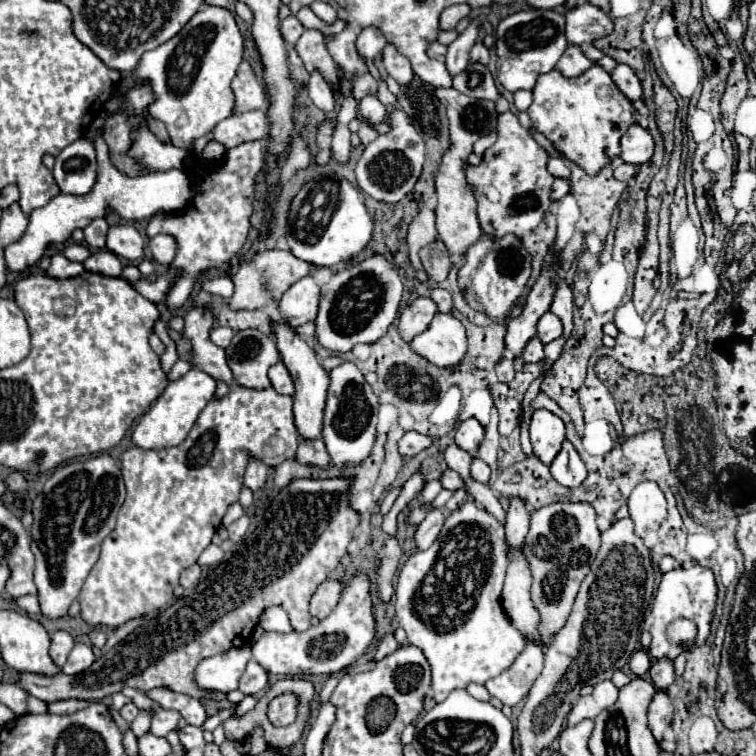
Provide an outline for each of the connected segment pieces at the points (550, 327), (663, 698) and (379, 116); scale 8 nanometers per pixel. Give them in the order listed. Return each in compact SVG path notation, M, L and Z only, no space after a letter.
M547 312L539 324L537 324L537 336L543 344L549 344L553 340L557 340L559 336L563 334L563 326L561 326L561 320L553 314L553 312Z
M659 690L655 696L653 696L653 702L649 706L649 728L655 736L655 740L663 740L663 732L665 728L671 726L671 720L673 720L673 704L669 700L669 696Z
M367 96L361 100L361 114L363 118L371 124L371 126L377 126L377 124L383 124L387 120L387 110L385 106L375 98L375 96Z

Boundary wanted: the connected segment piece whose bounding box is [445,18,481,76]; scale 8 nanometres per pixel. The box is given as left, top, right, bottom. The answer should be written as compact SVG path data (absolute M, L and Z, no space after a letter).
M471 18L467 30L463 34L459 34L459 38L449 46L445 64L447 64L447 70L451 72L451 76L455 76L455 74L459 74L459 72L463 72L467 68L467 64L469 64L469 50L477 42L479 30L481 30L479 18Z

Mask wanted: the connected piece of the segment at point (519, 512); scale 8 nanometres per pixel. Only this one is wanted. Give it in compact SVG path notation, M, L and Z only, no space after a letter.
M513 498L507 510L507 520L505 520L505 542L509 550L521 550L523 540L529 530L529 514L525 508L525 502L519 498Z

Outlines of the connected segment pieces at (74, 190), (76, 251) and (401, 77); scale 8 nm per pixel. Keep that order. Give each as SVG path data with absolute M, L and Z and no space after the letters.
M79 138L77 142L63 148L55 158L53 178L59 190L65 194L87 194L97 178L97 158L93 144L85 138Z
M71 244L65 248L63 252L69 260L75 260L75 262L85 262L89 256L91 256L91 250L85 248L83 244Z
M387 44L383 50L383 62L391 78L395 78L401 86L407 86L413 80L413 70L409 58L405 58L393 44Z

